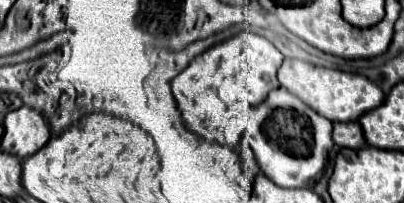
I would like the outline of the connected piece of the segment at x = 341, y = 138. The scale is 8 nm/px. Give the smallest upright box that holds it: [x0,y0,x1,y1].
[332,122,366,148]

